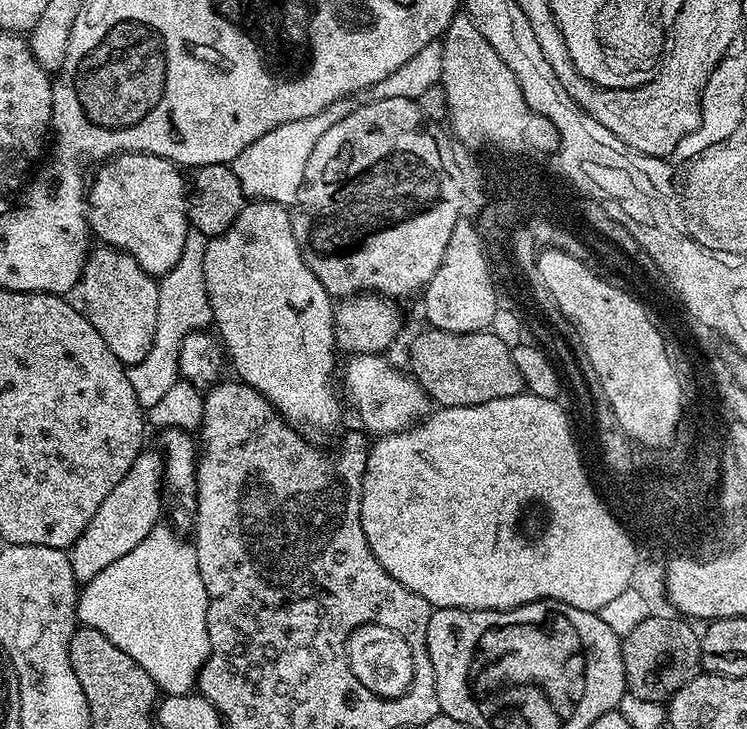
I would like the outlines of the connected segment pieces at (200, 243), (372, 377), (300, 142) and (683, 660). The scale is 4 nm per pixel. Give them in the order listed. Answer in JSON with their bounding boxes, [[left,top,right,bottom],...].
[[128,227,212,409],[344,354,430,437],[230,99,357,206],[620,614,701,704]]

